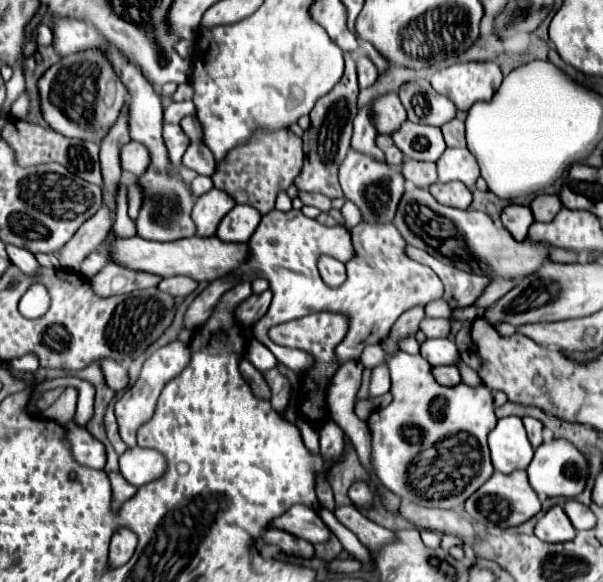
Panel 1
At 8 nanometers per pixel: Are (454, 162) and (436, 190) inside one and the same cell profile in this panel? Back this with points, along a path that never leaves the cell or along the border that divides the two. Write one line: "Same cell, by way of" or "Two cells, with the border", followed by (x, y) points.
Two cells, with the border (438, 182), (450, 183), (451, 181), (460, 181), (461, 183), (463, 183), (463, 185), (466, 185), (472, 192)

